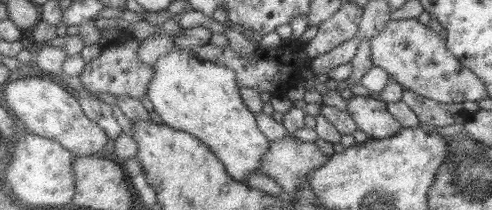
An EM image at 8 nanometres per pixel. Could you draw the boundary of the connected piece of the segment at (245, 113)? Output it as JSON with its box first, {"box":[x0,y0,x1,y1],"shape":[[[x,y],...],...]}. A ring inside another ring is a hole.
{"box":[147,46,270,182],"shape":[[[174,46],[171,52],[161,56],[153,68],[153,77],[147,86],[147,97],[165,125],[190,133],[201,140],[221,160],[227,173],[235,181],[245,182],[249,173],[259,172],[261,160],[269,149],[270,141],[259,129],[256,115],[245,105],[233,69],[217,62],[201,60],[196,54],[196,48],[179,46]]]}

